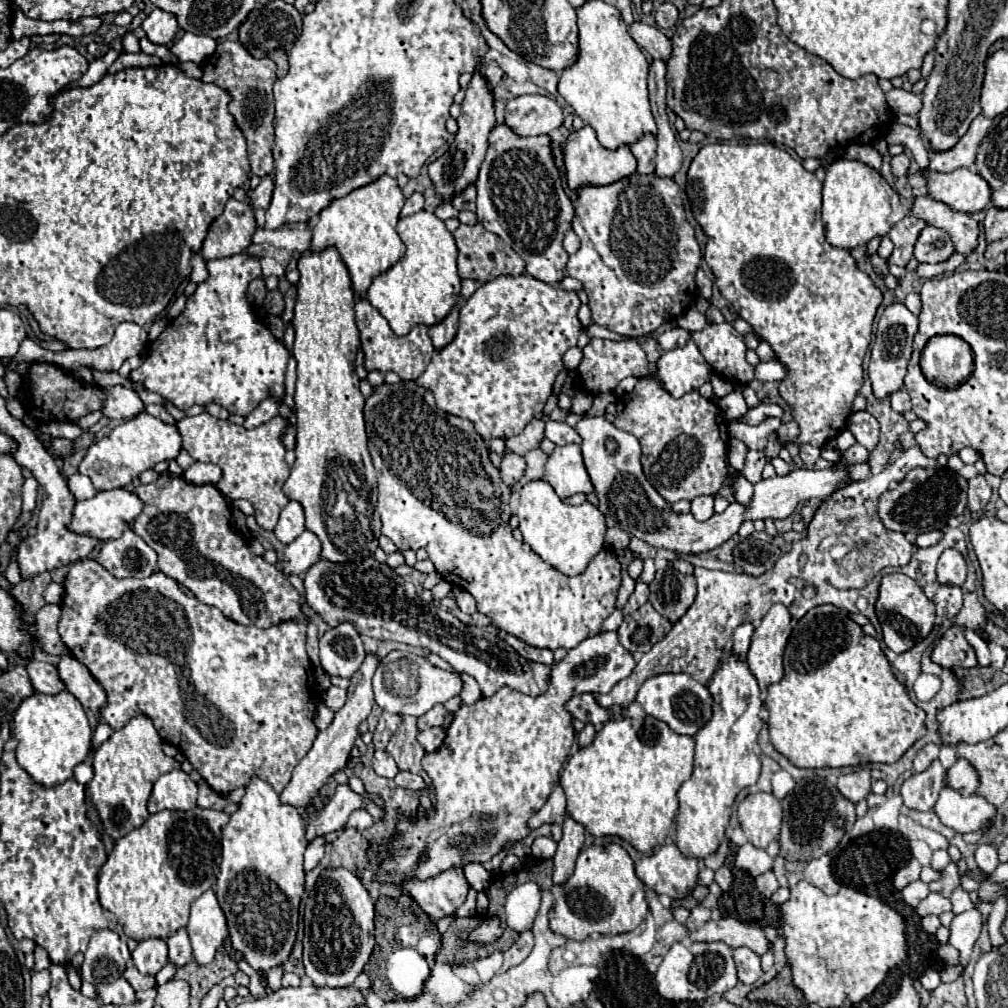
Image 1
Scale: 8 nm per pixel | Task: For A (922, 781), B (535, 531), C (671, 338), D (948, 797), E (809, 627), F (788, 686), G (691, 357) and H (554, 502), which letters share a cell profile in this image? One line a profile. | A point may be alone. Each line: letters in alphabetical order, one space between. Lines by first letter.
A
B H
C
D
E F
G

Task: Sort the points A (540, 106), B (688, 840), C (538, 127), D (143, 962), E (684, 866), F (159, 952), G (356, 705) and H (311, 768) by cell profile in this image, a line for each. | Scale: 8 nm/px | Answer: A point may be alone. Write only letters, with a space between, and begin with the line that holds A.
A C
B
D F
E
G H

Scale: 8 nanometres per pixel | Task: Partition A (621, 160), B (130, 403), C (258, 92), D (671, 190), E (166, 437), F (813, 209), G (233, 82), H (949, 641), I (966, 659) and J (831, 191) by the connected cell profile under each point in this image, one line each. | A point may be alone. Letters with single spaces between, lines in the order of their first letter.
A
B
C G
D
E
F
H I
J

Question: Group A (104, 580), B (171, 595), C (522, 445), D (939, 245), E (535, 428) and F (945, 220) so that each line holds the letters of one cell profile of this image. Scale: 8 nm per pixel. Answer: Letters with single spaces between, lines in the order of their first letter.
A B
C E
D
F

